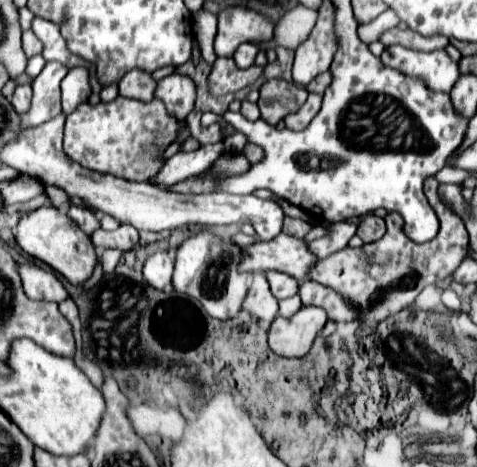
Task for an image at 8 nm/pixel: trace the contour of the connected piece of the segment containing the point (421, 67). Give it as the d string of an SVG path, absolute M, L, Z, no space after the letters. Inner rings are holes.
M390 45L382 53L382 63L388 65L388 67L392 67L392 69L398 69L402 73L422 77L430 85L430 89L436 89L436 91L442 91L442 93L450 93L452 85L456 83L456 77L460 75L458 63L454 63L444 49L436 49L436 51L424 53L424 51L408 49L408 47L402 47L402 45Z

